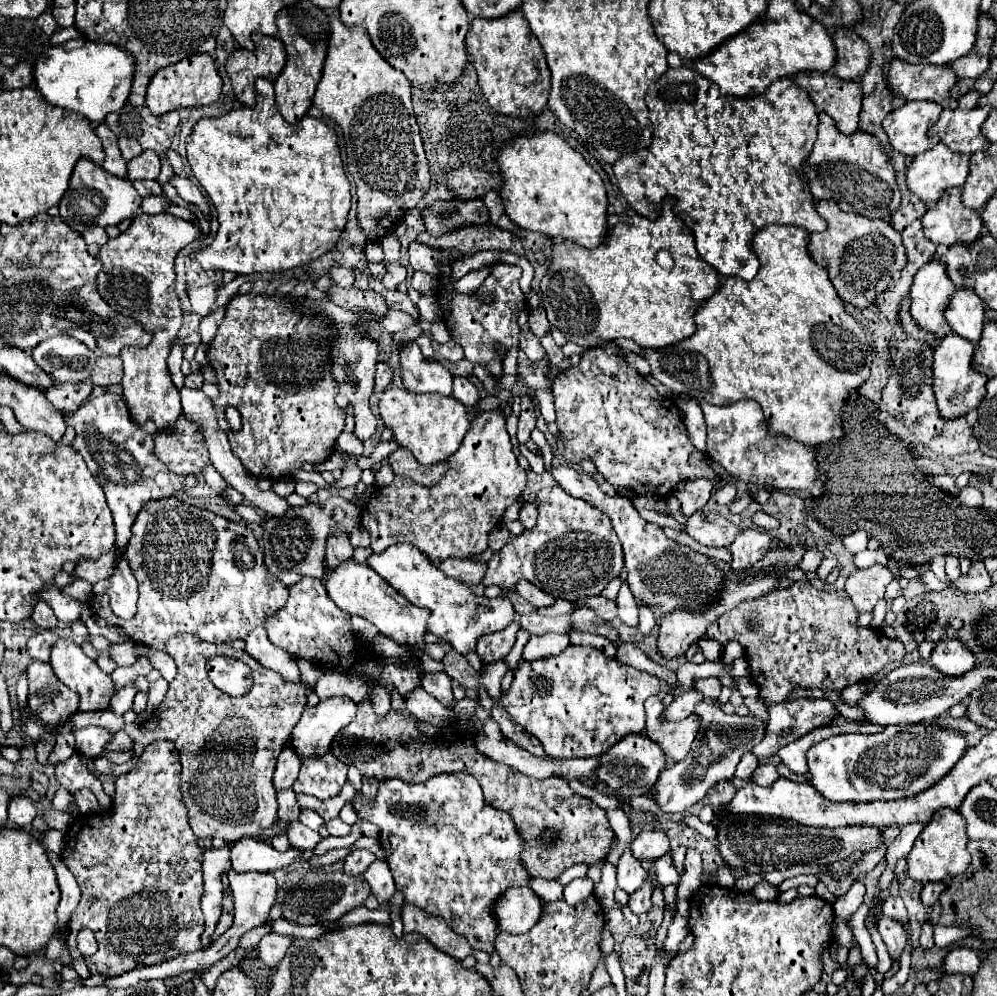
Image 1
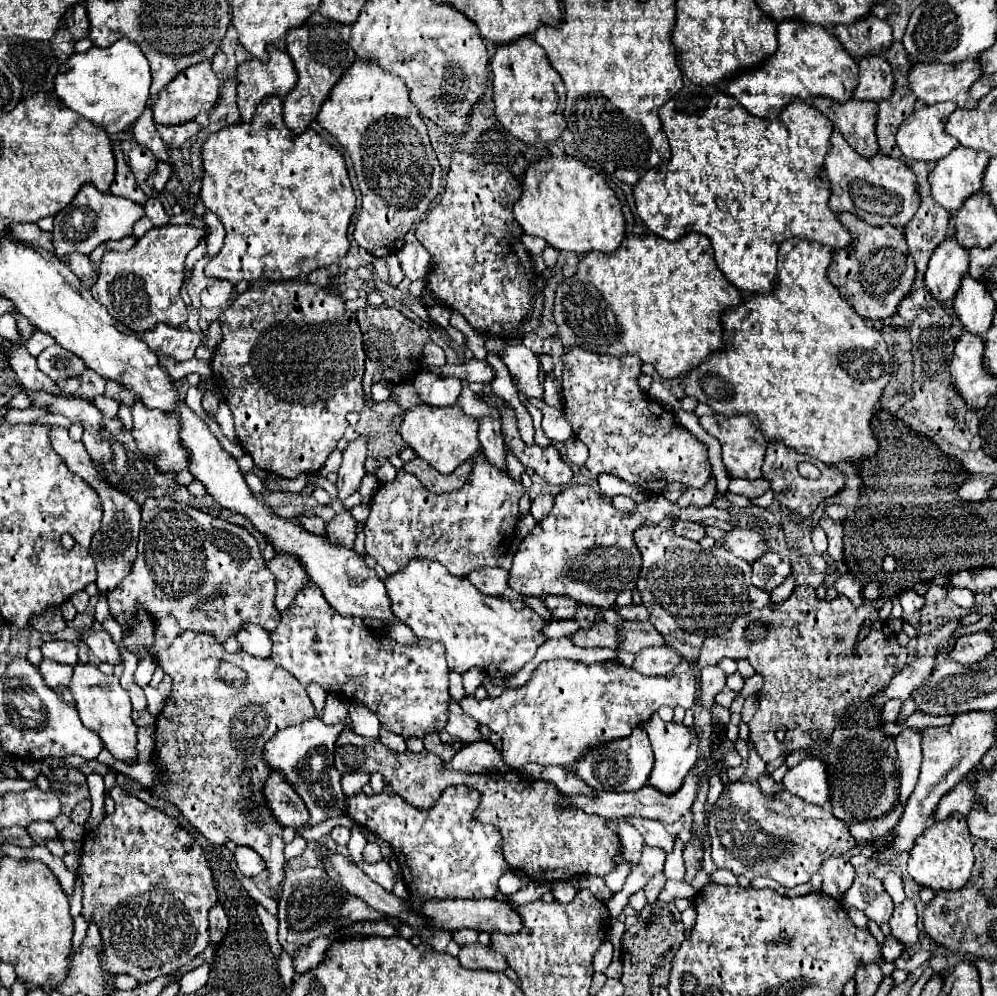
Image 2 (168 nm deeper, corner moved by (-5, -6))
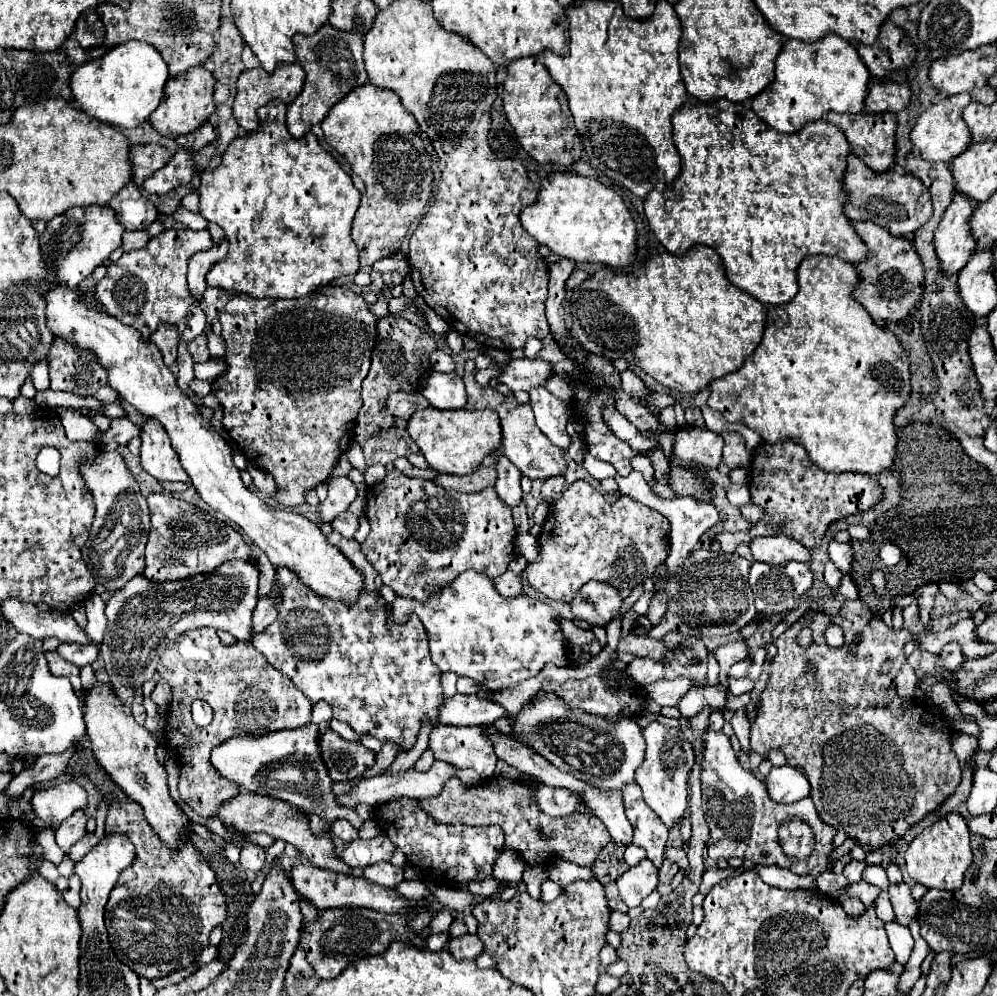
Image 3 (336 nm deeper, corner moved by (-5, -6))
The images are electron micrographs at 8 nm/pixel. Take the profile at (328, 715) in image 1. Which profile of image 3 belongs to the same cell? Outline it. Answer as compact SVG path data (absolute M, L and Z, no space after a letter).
M307 724L299 730L277 730L265 736L235 736L225 740L211 752L211 764L221 776L237 782L249 792L281 798L297 808L303 806L303 810L311 810L311 814L317 814L325 822L345 818L355 828L361 828L363 820L359 818L359 814L351 808L339 806L337 802L337 794L331 788L333 780L329 778L327 764L321 758L319 734L319 726Z

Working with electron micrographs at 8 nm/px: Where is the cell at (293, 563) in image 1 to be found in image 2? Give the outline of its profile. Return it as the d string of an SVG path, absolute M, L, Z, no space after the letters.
M277 554L273 560L267 562L269 570L275 574L277 594L275 594L275 610L283 612L293 602L295 594L309 584L307 574L303 574L303 566L295 562L295 558L283 558L283 554Z

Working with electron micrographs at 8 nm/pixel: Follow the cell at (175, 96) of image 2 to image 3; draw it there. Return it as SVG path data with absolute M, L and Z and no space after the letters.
M195 66L187 70L185 74L169 78L163 102L157 106L155 114L151 114L149 122L163 136L177 136L177 134L193 132L197 126L207 122L209 116L215 112L213 86L215 86L215 76L209 70L205 70L203 66Z

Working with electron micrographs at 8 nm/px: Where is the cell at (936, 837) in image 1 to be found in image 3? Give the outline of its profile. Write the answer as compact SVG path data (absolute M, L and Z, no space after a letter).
M949 812L935 824L927 826L919 832L905 852L905 870L911 880L923 884L925 888L939 890L957 890L963 884L963 876L973 862L973 854L969 848L969 828L965 818L959 812Z

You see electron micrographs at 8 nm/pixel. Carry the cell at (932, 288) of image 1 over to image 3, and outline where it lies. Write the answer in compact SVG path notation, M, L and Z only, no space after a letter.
M955 194L935 230L935 250L947 278L955 276L975 254L977 244L967 224L967 218L975 206L977 202L967 200L967 196L963 194Z

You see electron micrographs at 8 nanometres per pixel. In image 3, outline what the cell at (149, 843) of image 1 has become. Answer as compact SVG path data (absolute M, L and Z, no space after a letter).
M113 800L109 804L105 832L123 834L135 846L135 862L127 866L127 870L123 870L105 906L105 926L113 952L123 964L135 970L135 974L147 980L163 978L175 970L191 966L201 954L201 950L209 946L211 930L225 922L225 896L217 886L213 870L207 866L201 852L193 844L183 846L183 850L167 850L155 830L151 830L143 808L135 802Z

